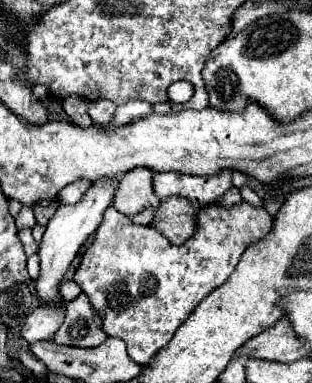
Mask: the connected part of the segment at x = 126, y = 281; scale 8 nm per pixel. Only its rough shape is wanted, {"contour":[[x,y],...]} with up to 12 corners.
{"contour":[[211,204],[173,246],[109,206],[73,280],[145,366],[273,218]]}

